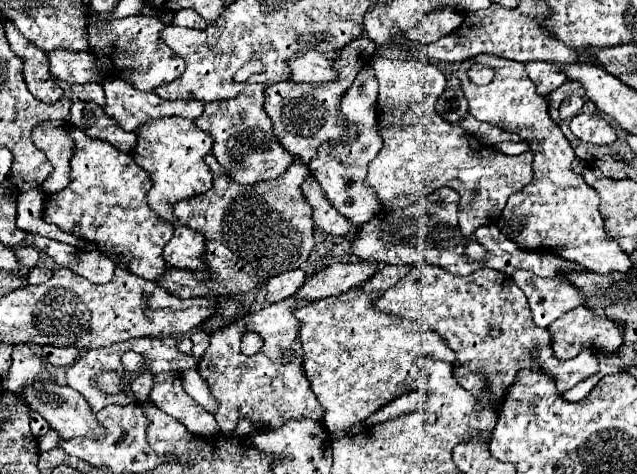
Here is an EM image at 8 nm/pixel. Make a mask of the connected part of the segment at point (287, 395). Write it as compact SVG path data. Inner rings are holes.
M287 298L259 312L243 314L235 322L211 332L209 348L199 360L197 370L207 380L211 394L221 402L215 420L223 432L233 432L241 418L249 418L257 432L281 428L287 420L323 422L323 406L303 372L303 350L297 336L299 320L291 314L291 306L297 304L297 300ZM245 332L255 332L263 338L263 348L253 356L245 356L239 348Z

